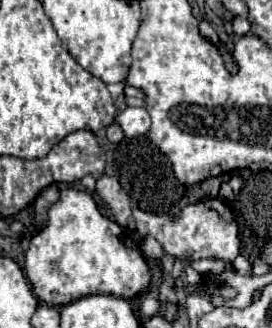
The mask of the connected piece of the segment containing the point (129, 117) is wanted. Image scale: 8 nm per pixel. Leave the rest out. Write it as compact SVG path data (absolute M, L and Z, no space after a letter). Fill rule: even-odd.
M127 108L117 114L117 122L123 128L127 138L145 136L151 126L151 118L145 108Z

